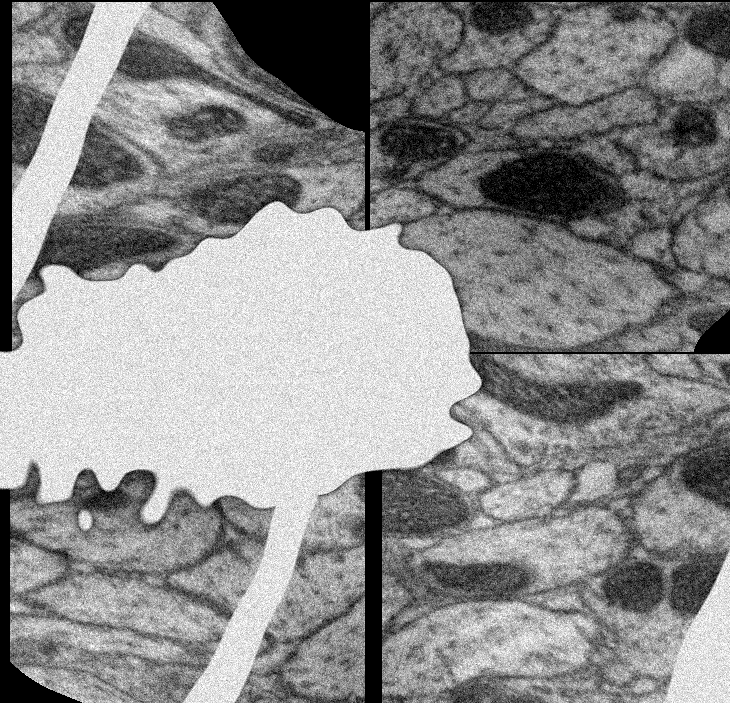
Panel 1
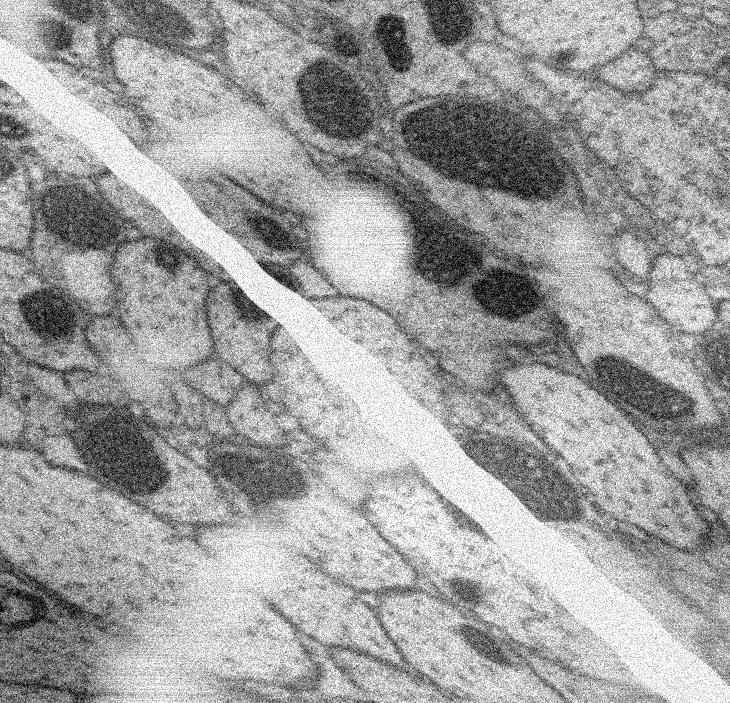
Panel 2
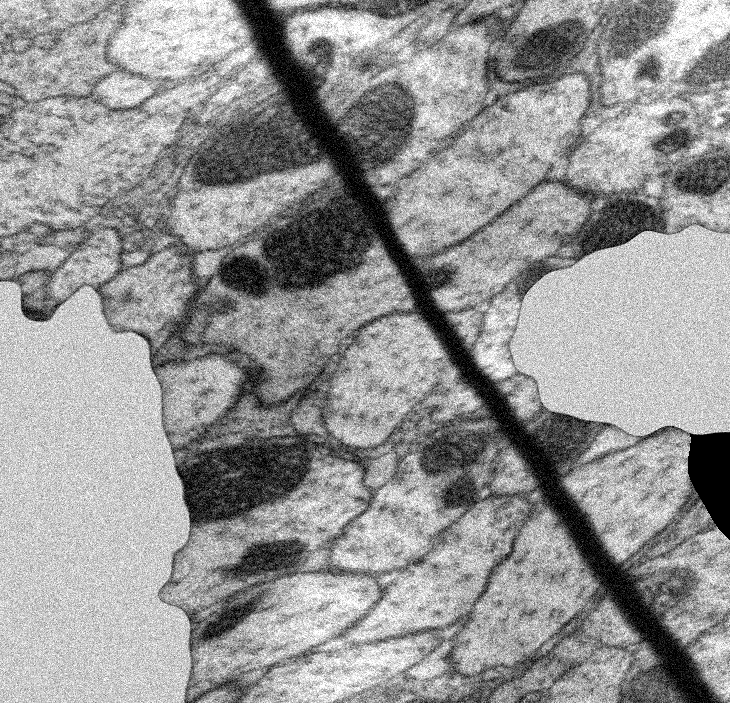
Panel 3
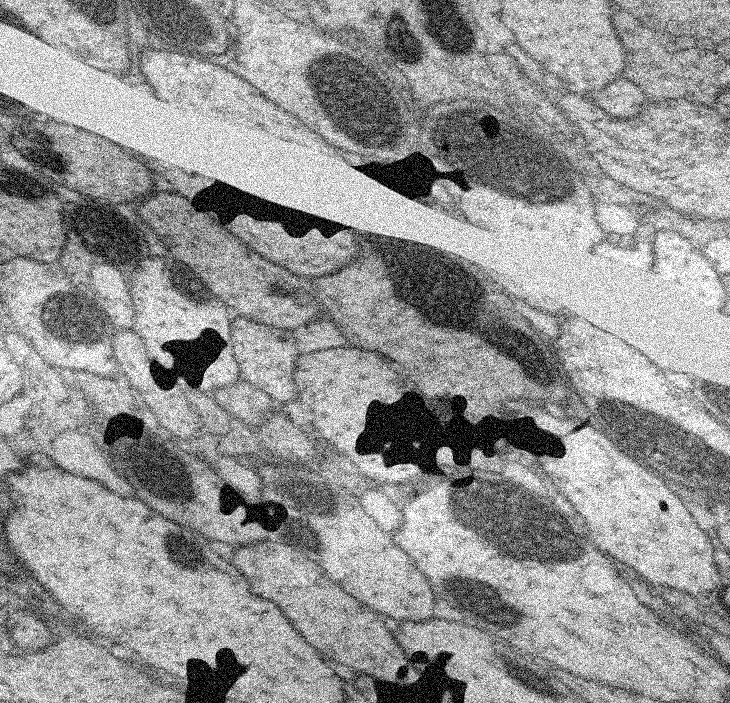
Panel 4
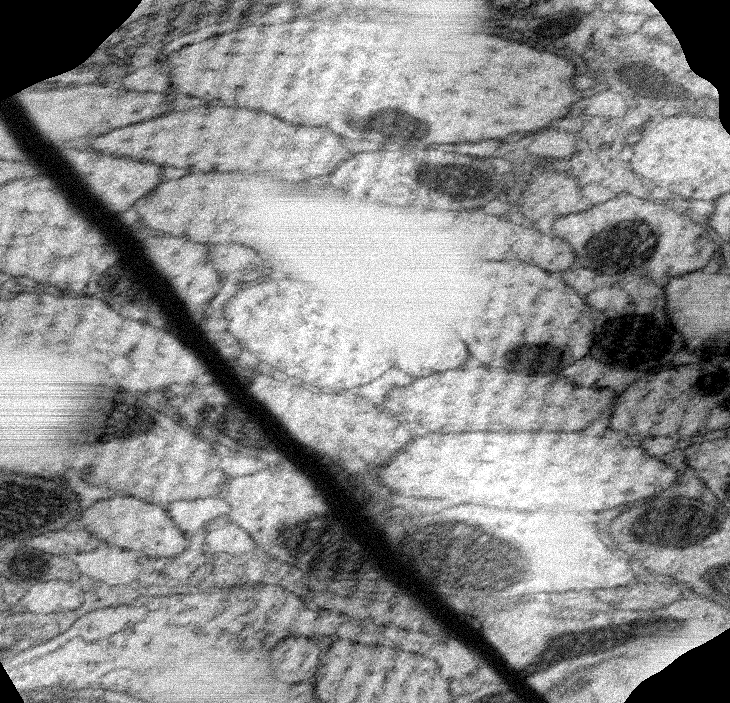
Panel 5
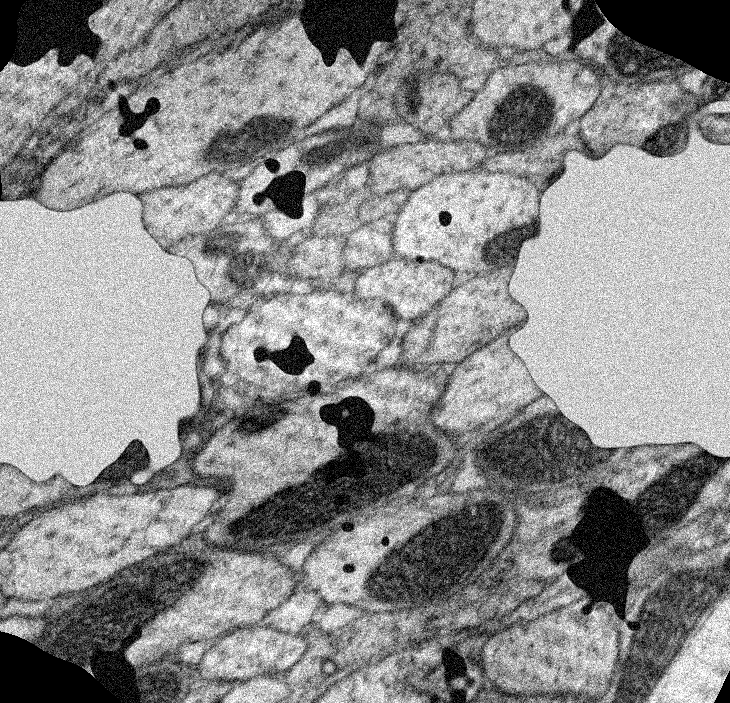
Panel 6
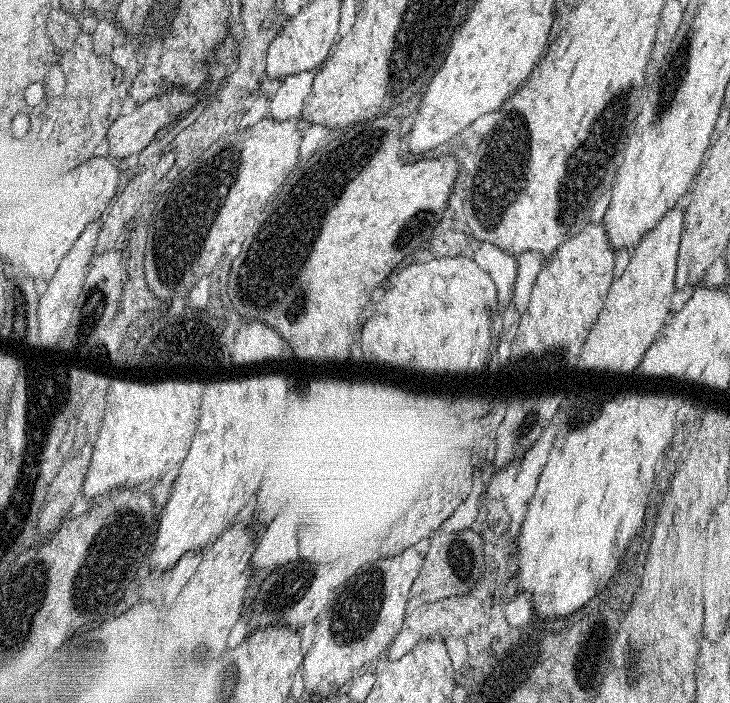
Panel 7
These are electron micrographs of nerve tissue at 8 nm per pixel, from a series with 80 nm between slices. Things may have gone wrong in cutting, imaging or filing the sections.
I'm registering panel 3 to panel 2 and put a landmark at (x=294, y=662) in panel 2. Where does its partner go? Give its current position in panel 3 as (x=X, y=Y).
(x=485, y=637)

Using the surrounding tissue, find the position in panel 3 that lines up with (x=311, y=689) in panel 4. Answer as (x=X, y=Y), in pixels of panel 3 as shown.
(x=467, y=657)

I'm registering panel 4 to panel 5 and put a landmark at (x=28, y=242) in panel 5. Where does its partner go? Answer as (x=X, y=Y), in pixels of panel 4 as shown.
(x=624, y=629)

